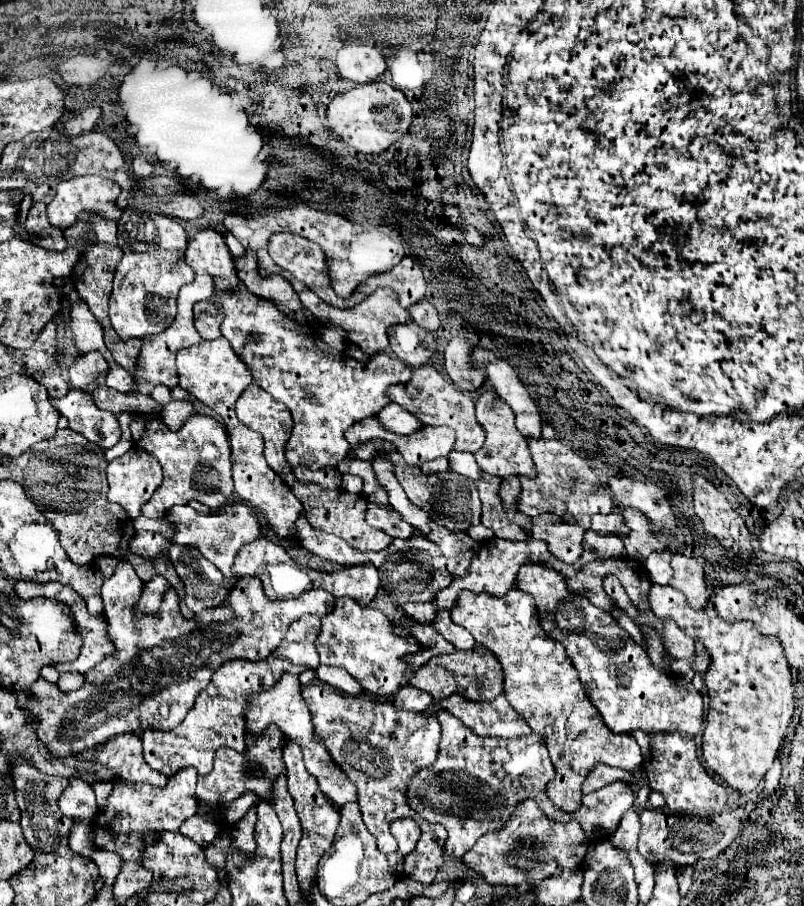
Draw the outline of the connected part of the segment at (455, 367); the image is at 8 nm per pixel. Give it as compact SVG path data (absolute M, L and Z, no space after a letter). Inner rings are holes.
M454 337L447 348L445 348L445 370L449 374L449 378L453 380L453 384L463 390L477 390L483 384L483 370L471 370L467 366L467 358L471 352L471 344L463 338Z

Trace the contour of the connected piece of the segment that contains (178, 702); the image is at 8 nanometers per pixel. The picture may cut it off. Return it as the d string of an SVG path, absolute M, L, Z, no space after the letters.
M121 558L115 574L103 582L101 590L101 598L105 602L105 616L109 624L109 636L115 646L115 652L83 674L85 682L79 690L61 692L61 688L55 682L39 678L39 682L35 682L25 694L23 692L19 694L19 706L27 708L31 714L39 718L37 734L57 756L83 752L87 748L103 744L105 740L121 732L133 732L141 736L143 730L147 728L173 730L175 726L179 726L179 722L183 722L183 718L187 716L187 712L195 702L195 696L209 684L211 674L219 666L223 666L227 660L233 658L267 658L279 646L291 622L295 622L305 614L325 616L335 606L335 598L322 589L305 592L295 600L269 600L259 584L261 582L255 578L237 580L227 598L223 600L223 604L207 608L195 614L191 620L181 616L179 606L173 606L173 588L169 588L163 594L161 608L155 616L135 618L135 604L141 598L143 582L135 574L131 562Z

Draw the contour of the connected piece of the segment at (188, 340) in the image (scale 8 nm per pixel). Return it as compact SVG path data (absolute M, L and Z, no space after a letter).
M195 276L195 280L187 286L183 286L179 290L179 298L177 298L177 318L173 320L173 324L157 334L157 336L149 336L143 338L143 350L137 358L137 372L133 376L133 388L141 394L151 394L153 388L157 384L163 384L167 388L175 388L177 386L177 370L175 370L175 354L179 348L187 348L187 346L195 346L201 342L199 332L193 326L193 304L211 296L213 292L213 282L209 276Z

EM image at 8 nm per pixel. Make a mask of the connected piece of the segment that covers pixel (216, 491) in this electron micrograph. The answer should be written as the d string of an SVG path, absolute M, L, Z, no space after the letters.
M141 414L131 422L131 434L137 446L153 454L163 466L163 482L159 490L151 496L147 506L143 506L143 516L161 518L171 506L187 504L189 500L199 500L209 508L217 510L231 502L233 498L233 478L231 478L231 448L227 440L225 426L211 416L191 414L179 432L171 432L159 414Z

